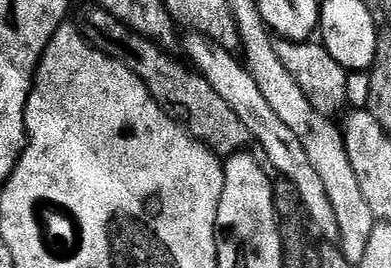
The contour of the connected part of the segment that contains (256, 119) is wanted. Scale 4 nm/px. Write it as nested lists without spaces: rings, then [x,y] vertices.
[[[189,32],[187,36],[185,41],[183,38],[182,49],[184,45],[183,56],[190,62],[191,68],[200,73],[206,79],[206,83],[210,83],[210,87],[214,87],[214,91],[218,91],[218,95],[222,95],[222,100],[237,113],[238,119],[246,123],[249,138],[255,144],[256,141],[260,144],[259,152],[266,161],[268,156],[267,164],[273,170],[276,168],[283,180],[292,181],[294,187],[298,187],[298,200],[304,207],[311,228],[313,225],[324,236],[325,242],[339,242],[338,219],[334,216],[334,207],[330,207],[330,195],[326,195],[326,187],[322,187],[322,178],[319,177],[318,171],[314,171],[314,163],[310,163],[306,147],[302,147],[298,135],[294,135],[294,131],[290,131],[290,127],[286,127],[286,123],[282,123],[282,119],[274,115],[274,110],[270,108],[270,103],[266,103],[258,83],[254,83],[254,75],[250,75],[243,60],[233,50],[222,48],[200,33]]]

